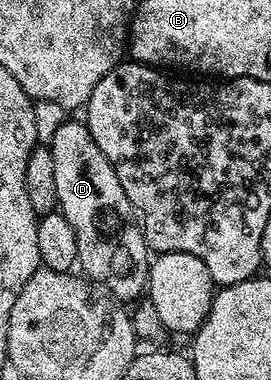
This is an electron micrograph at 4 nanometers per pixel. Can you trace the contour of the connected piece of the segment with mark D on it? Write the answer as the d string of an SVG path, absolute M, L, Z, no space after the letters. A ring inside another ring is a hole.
M84 120L63 122L53 133L51 148L55 159L57 209L75 231L80 272L108 290L116 300L136 302L149 284L151 250L145 244L145 235L119 183L119 175L115 175L107 155L91 139Z

